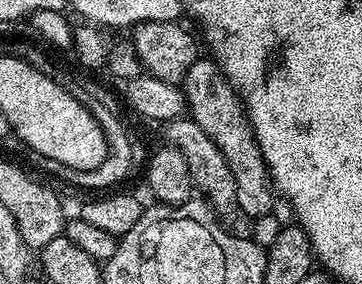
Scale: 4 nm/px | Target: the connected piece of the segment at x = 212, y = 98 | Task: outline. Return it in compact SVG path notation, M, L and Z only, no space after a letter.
M200 56L190 66L190 72L186 72L182 91L192 121L198 124L198 128L202 128L202 132L206 132L206 136L210 136L210 140L214 140L214 144L218 144L218 152L226 156L226 164L230 164L230 172L234 172L236 195L242 212L246 212L246 216L253 220L273 213L274 187L268 175L268 165L264 163L258 148L258 140L248 122L244 103L228 82L227 76L211 57Z

